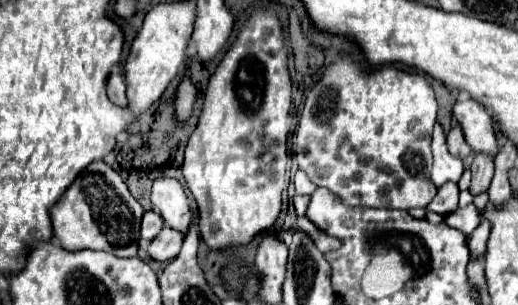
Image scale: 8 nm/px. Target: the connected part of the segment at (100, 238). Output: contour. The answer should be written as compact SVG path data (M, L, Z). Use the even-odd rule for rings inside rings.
M104 161L90 163L66 189L60 201L50 207L56 243L62 243L68 251L86 247L92 251L108 251L118 257L134 257L138 253L138 223L142 215L144 209L132 197L122 177Z

